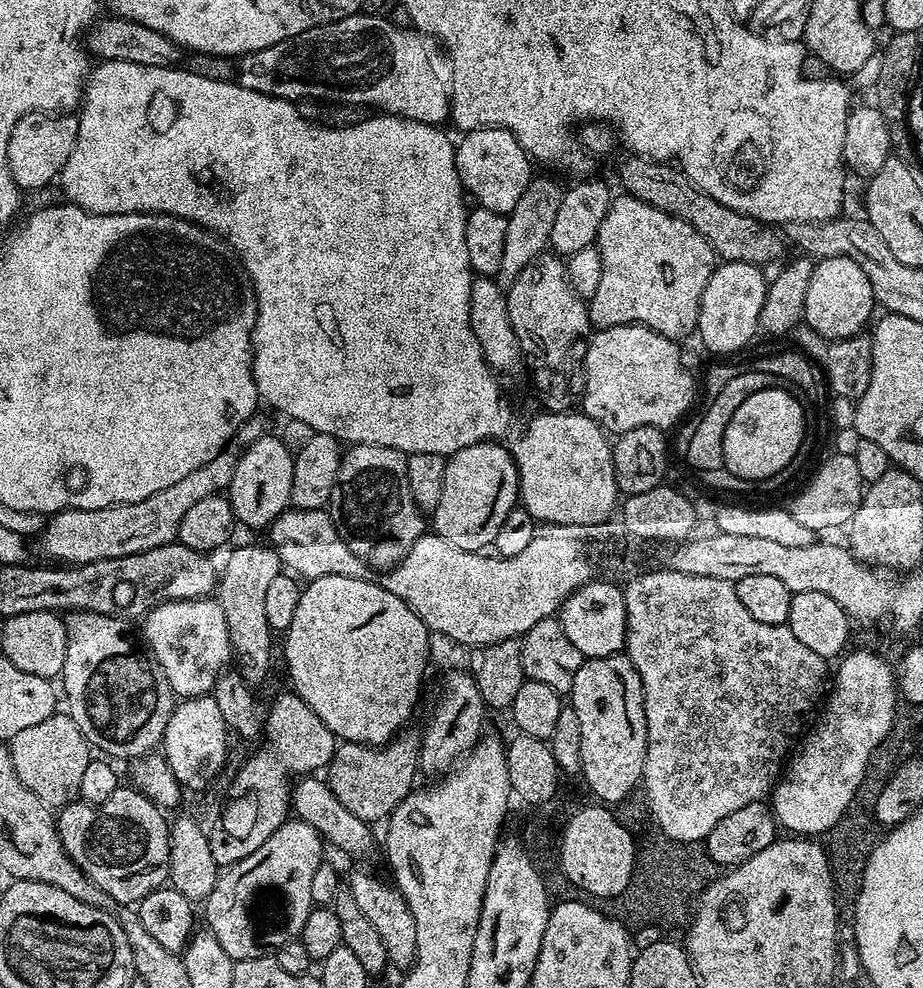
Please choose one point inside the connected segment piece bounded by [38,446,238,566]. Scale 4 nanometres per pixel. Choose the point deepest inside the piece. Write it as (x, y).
(76, 536)

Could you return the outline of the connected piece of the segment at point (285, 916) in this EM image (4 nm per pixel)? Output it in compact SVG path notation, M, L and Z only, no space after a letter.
M289 818L285 820L254 854L239 860L237 864L225 867L216 877L214 890L210 890L207 900L203 901L204 916L208 919L207 931L218 938L218 946L226 950L226 954L234 962L272 956L282 942L299 937L302 926L306 926L306 918L314 907L310 894L310 885L314 879L314 870L325 859L325 841L320 833L314 830L305 820Z

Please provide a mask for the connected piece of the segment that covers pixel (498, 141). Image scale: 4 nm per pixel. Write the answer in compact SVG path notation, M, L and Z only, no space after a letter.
M480 128L472 131L465 131L455 145L456 149L456 173L460 176L461 185L469 197L476 199L475 203L479 207L486 210L494 210L495 212L509 213L514 210L514 206L518 206L518 198L522 198L522 190L526 190L526 186L534 178L533 161L527 152L518 142L518 138L514 138L514 134L504 128Z

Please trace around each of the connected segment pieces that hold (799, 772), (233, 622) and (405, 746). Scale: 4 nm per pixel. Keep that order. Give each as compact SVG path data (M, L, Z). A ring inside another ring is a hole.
M851 652L839 661L840 669L836 681L833 684L831 681L828 705L816 732L809 731L803 737L800 753L791 757L792 765L789 768L787 765L770 793L770 807L777 825L804 838L819 837L819 832L827 834L842 818L862 782L870 754L890 734L896 721L898 676L894 668L892 672L891 666L872 652Z
M244 544L234 549L218 572L218 599L230 634L234 664L240 677L252 686L267 678L272 664L274 633L270 622L266 622L266 590L282 572L276 549L264 544Z
M401 731L388 743L379 746L355 744L349 740L337 743L332 755L332 763L326 769L326 783L328 789L338 798L338 802L342 802L342 806L346 806L346 810L350 810L350 814L358 814L358 818L369 822L387 821L394 809L402 802L402 798L408 796L408 793L412 791L417 783L416 776L418 777L420 736L408 731Z

